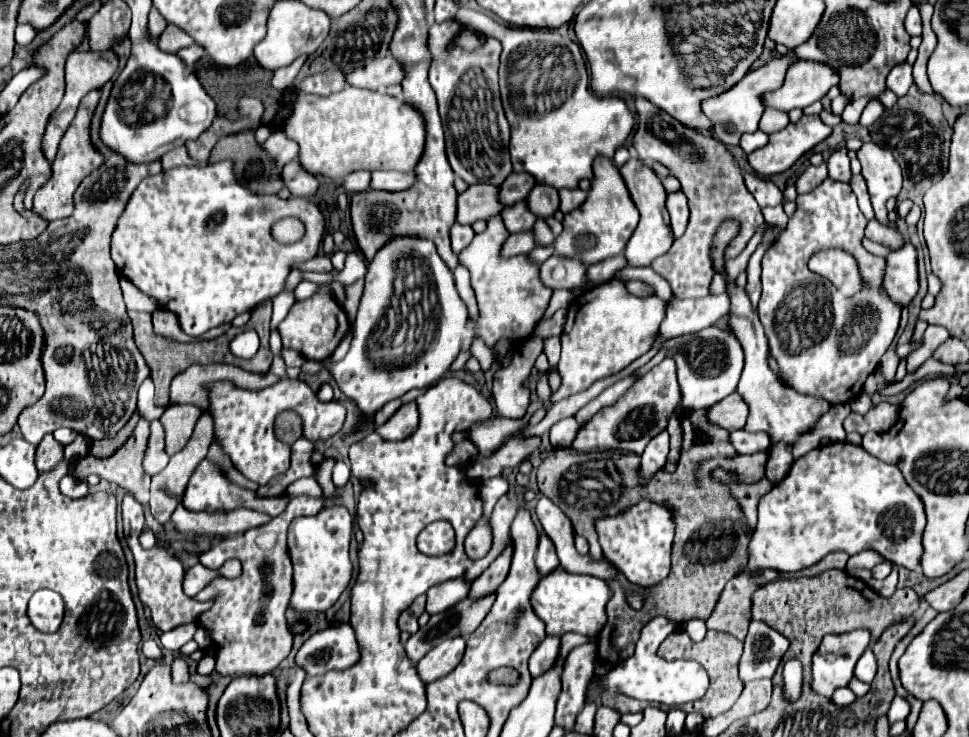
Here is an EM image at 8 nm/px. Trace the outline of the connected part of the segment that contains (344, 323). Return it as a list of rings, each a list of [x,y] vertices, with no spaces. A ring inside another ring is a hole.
[[[328,282],[318,284],[318,292],[302,302],[296,302],[290,308],[288,316],[284,318],[284,322],[278,326],[284,348],[296,350],[304,358],[316,360],[316,362],[330,358],[332,352],[342,342],[342,338],[346,336],[346,332],[350,332],[350,320],[348,320],[344,308],[338,304],[338,300],[334,300],[334,296],[330,294],[328,286],[330,286]]]

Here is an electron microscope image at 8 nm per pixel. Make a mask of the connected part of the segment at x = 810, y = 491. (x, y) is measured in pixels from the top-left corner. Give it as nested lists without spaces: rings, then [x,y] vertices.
[[[830,442],[794,460],[788,476],[760,500],[758,524],[750,536],[746,568],[750,568],[750,572],[756,572],[758,568],[772,568],[778,572],[800,572],[804,568],[814,566],[826,554],[836,550],[844,550],[850,556],[862,550],[876,550],[898,566],[918,570],[922,556],[920,540],[924,526],[924,504],[918,494],[906,484],[902,472],[896,466],[870,456],[856,444]]]

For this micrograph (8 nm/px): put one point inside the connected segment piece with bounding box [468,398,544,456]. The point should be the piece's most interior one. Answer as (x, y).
(487, 436)

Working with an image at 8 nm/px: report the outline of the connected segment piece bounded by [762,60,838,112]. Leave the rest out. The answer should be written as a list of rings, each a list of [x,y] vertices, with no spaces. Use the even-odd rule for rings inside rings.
[[[796,60],[790,64],[784,84],[762,96],[764,106],[790,112],[792,108],[804,108],[820,100],[832,86],[838,84],[838,74],[834,68],[818,62]]]

